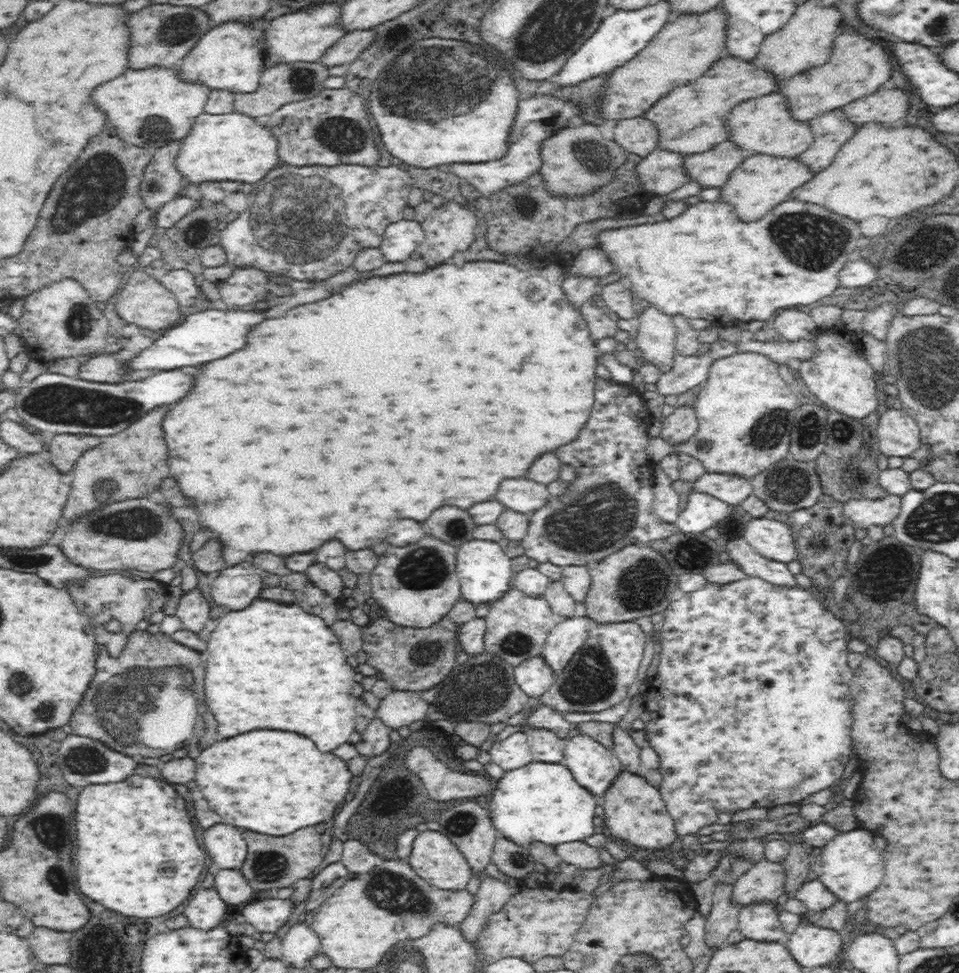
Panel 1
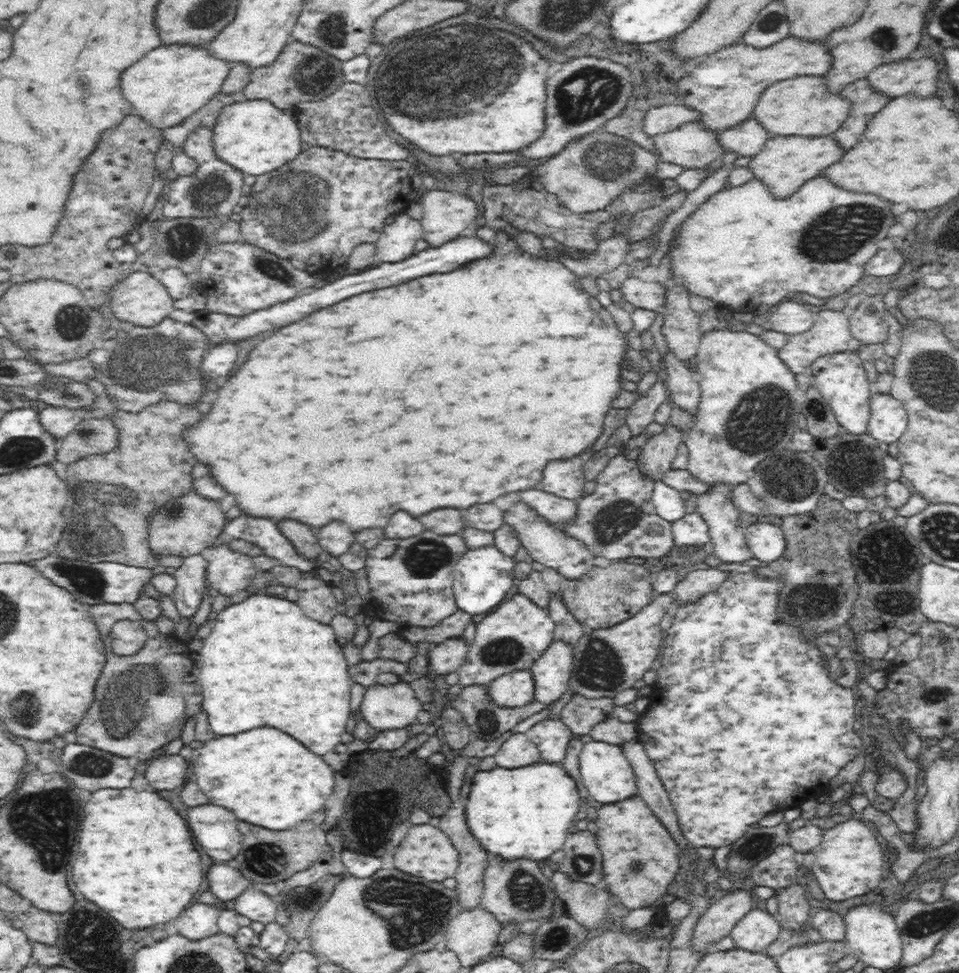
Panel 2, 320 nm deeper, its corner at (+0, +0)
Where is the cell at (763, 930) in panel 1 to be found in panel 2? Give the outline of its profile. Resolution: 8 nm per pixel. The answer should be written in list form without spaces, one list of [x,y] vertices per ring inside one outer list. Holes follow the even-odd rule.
[[[751,910],[732,929],[731,935],[736,947],[764,952],[781,933],[779,919],[764,910]]]

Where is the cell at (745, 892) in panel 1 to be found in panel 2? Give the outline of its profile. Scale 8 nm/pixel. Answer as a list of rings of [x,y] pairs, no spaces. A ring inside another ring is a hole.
[[[754,888],[719,893],[694,928],[694,947],[708,950],[708,946],[731,934],[735,924],[752,910],[756,895]]]

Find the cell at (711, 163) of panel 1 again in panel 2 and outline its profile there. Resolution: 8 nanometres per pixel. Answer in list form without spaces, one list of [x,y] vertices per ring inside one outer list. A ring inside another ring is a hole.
[[[753,117],[716,135],[716,141],[723,152],[736,156],[756,156],[768,140],[770,135]]]

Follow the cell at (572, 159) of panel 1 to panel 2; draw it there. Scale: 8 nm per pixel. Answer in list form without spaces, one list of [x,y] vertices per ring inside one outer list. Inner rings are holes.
[[[600,130],[570,141],[556,156],[531,168],[530,173],[546,192],[557,196],[571,212],[584,213],[610,205],[624,186],[643,183],[646,177],[656,172],[658,162],[656,153],[646,152],[634,142]]]

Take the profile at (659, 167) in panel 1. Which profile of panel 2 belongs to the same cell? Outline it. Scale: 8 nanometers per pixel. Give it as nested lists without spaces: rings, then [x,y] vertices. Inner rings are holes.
[[[694,121],[654,137],[653,145],[659,162],[676,164],[683,170],[698,170],[722,157],[723,150],[716,141],[716,135],[704,131]]]

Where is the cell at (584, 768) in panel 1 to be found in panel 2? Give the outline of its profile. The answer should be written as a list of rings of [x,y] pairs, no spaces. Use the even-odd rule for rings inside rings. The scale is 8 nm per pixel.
[[[592,741],[579,750],[580,780],[594,802],[607,805],[637,794],[635,776],[621,745]]]

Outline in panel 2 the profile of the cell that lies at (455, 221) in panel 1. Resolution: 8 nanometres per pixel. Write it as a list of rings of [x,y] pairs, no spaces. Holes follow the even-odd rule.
[[[428,190],[421,206],[423,238],[430,248],[440,248],[470,232],[478,216],[478,208],[472,198],[451,190]]]

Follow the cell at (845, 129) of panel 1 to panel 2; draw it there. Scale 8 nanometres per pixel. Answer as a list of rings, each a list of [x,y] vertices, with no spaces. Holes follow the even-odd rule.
[[[866,79],[846,86],[840,97],[850,103],[850,109],[839,130],[833,133],[832,139],[845,153],[860,142],[868,121],[891,100],[874,93]]]

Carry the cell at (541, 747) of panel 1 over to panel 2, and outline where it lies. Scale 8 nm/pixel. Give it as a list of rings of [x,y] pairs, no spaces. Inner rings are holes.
[[[560,718],[540,721],[525,733],[536,745],[543,762],[557,764],[564,760],[568,744],[575,736]]]

